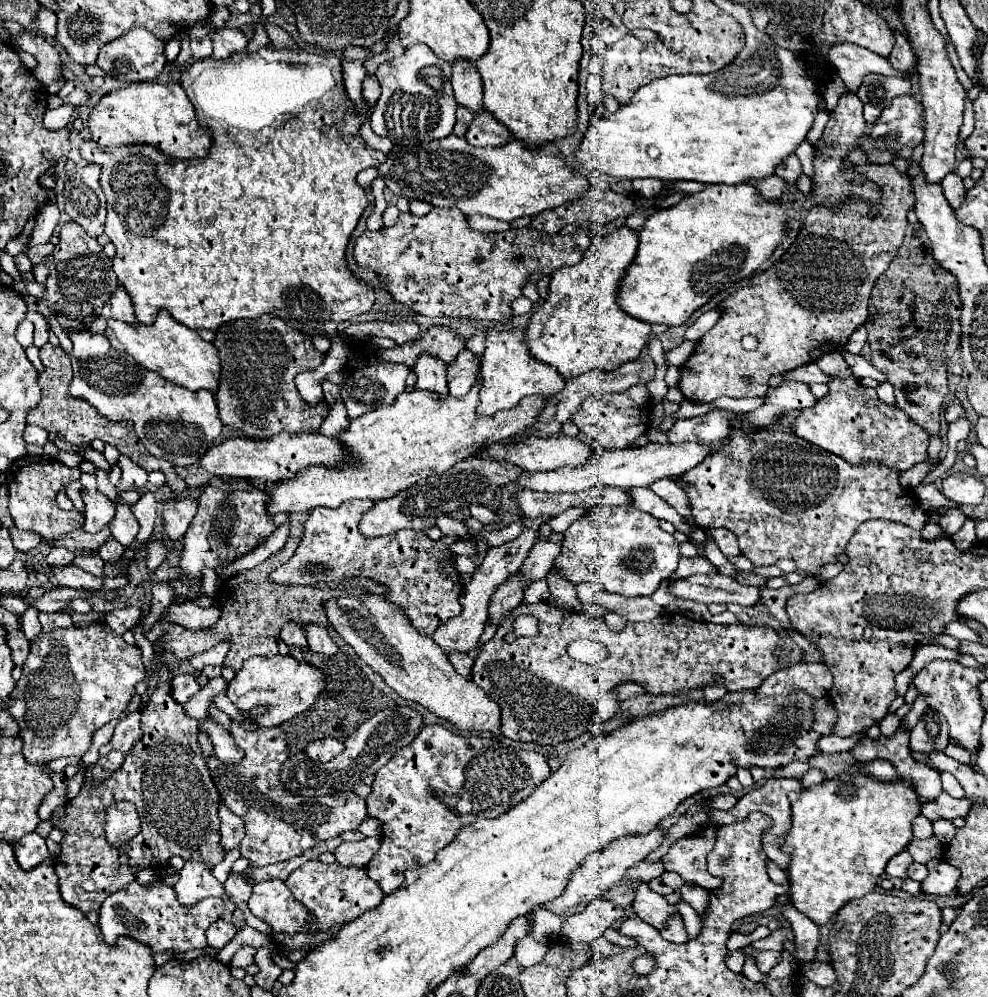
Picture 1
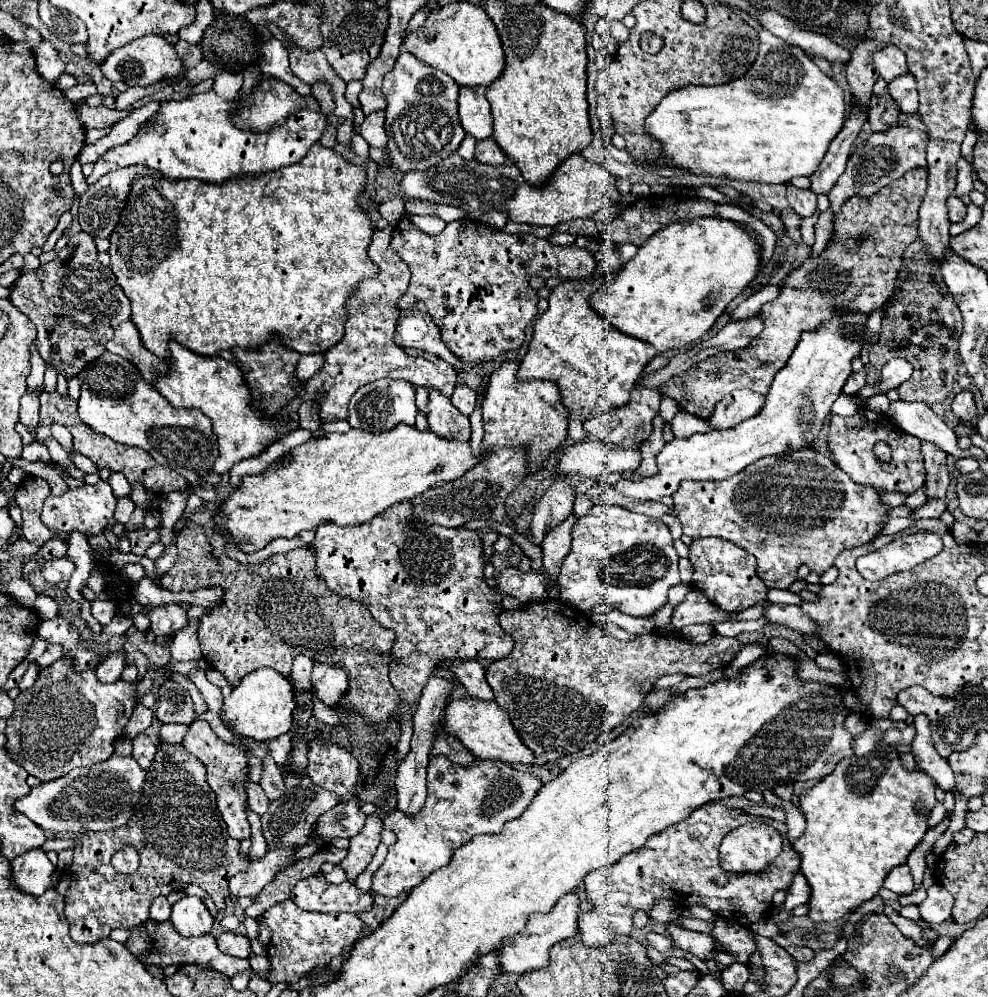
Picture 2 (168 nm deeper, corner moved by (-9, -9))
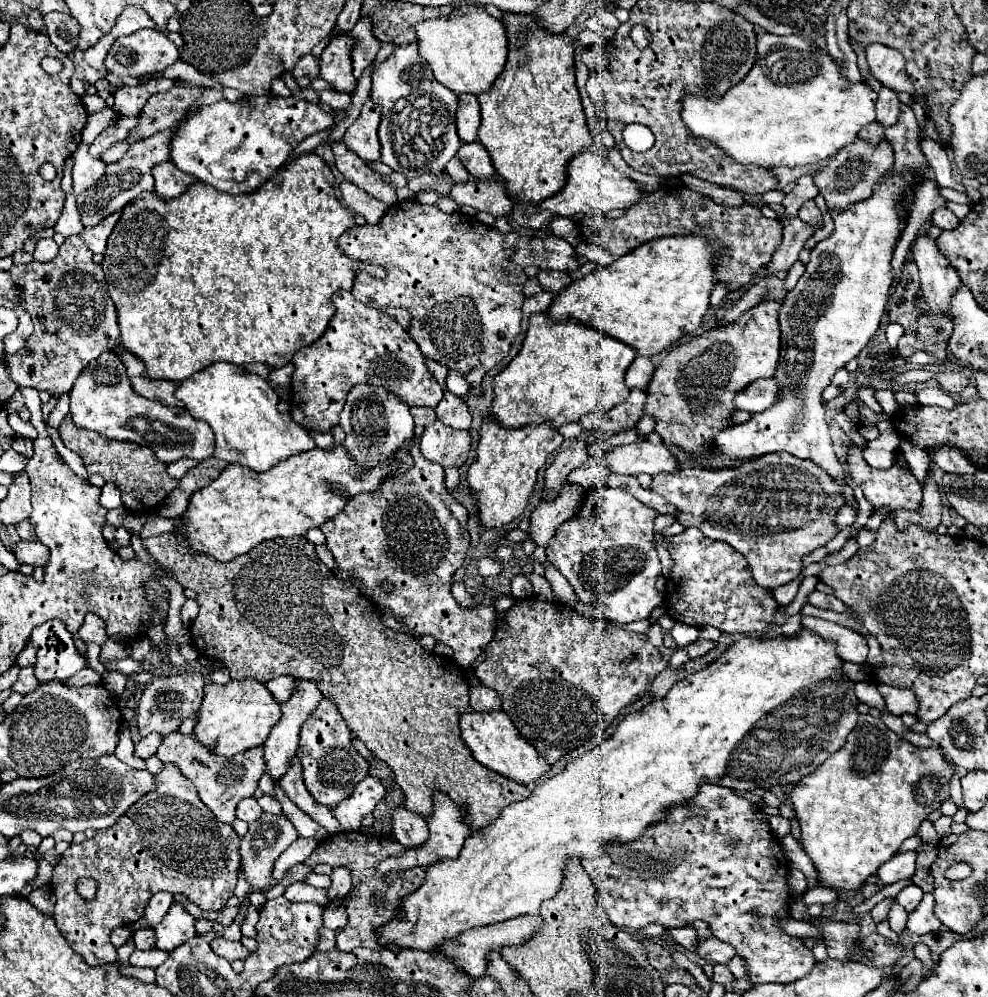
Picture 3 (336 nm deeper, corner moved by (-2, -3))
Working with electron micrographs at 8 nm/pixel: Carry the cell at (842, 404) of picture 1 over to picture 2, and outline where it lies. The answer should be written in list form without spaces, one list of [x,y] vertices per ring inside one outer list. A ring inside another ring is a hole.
[[[861,406],[859,412],[855,412],[855,416],[831,414],[827,442],[829,442],[829,456],[833,458],[833,462],[839,468],[843,468],[849,474],[849,478],[857,484],[869,484],[869,486],[875,486],[875,488],[887,490],[887,492],[897,490],[903,494],[913,494],[917,488],[923,486],[925,466],[923,466],[923,456],[919,450],[921,440],[895,428],[895,424],[889,420],[889,416],[885,416],[881,412],[873,412],[869,406]],[[877,440],[887,442],[891,446],[891,450],[895,452],[891,462],[881,462],[873,454],[873,444]]]

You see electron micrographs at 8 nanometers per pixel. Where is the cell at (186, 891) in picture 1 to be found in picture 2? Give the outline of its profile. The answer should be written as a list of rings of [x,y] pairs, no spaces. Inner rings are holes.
[[[185,896],[173,904],[171,922],[177,928],[177,932],[183,936],[201,936],[211,930],[215,918],[207,910],[203,898]]]

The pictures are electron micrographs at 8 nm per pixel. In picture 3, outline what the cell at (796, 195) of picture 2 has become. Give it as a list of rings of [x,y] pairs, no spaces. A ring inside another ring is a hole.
[[[808,200],[808,202],[800,208],[800,214],[798,214],[798,216],[802,218],[802,222],[810,224],[814,230],[822,228],[822,224],[824,224],[822,212],[818,210],[818,206],[816,206],[816,202],[814,202],[814,200]]]

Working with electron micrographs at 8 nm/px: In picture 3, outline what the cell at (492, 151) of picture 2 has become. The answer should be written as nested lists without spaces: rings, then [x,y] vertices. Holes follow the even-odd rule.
[[[480,142],[462,144],[460,150],[458,150],[458,158],[460,158],[460,162],[464,164],[464,168],[466,168],[474,178],[488,180],[488,178],[492,178],[492,176],[496,174],[496,172],[494,172],[494,166],[492,166],[492,160],[490,160],[486,148],[484,148]]]

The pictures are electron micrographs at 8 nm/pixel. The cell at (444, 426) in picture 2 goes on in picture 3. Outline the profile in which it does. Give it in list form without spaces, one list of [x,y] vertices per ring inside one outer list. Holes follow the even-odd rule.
[[[440,420],[424,428],[420,438],[420,452],[430,462],[448,466],[462,466],[470,458],[470,434],[444,426]]]

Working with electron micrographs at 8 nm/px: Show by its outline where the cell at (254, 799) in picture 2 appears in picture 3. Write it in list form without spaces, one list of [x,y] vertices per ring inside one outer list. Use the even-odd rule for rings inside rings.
[[[254,798],[242,800],[242,802],[238,804],[238,808],[236,808],[236,818],[244,820],[244,822],[248,822],[248,824],[256,822],[256,818],[260,818],[260,814],[262,814],[262,808],[258,806],[258,802],[256,802]]]

